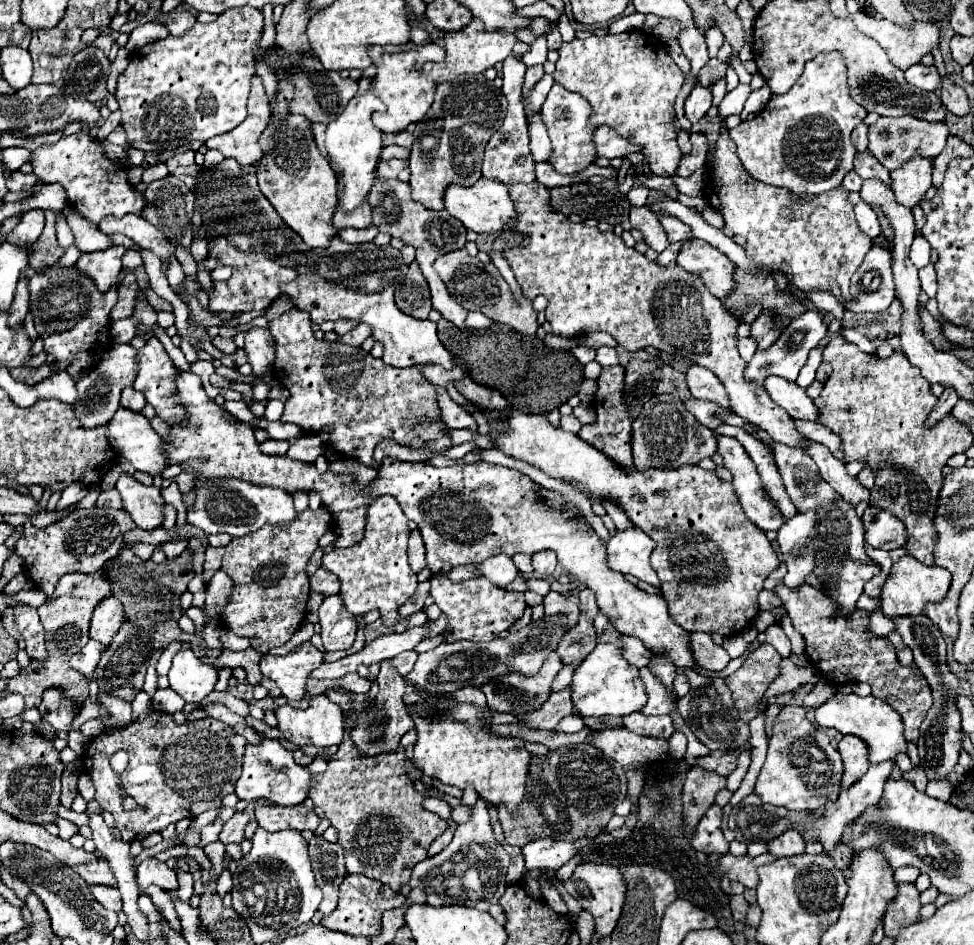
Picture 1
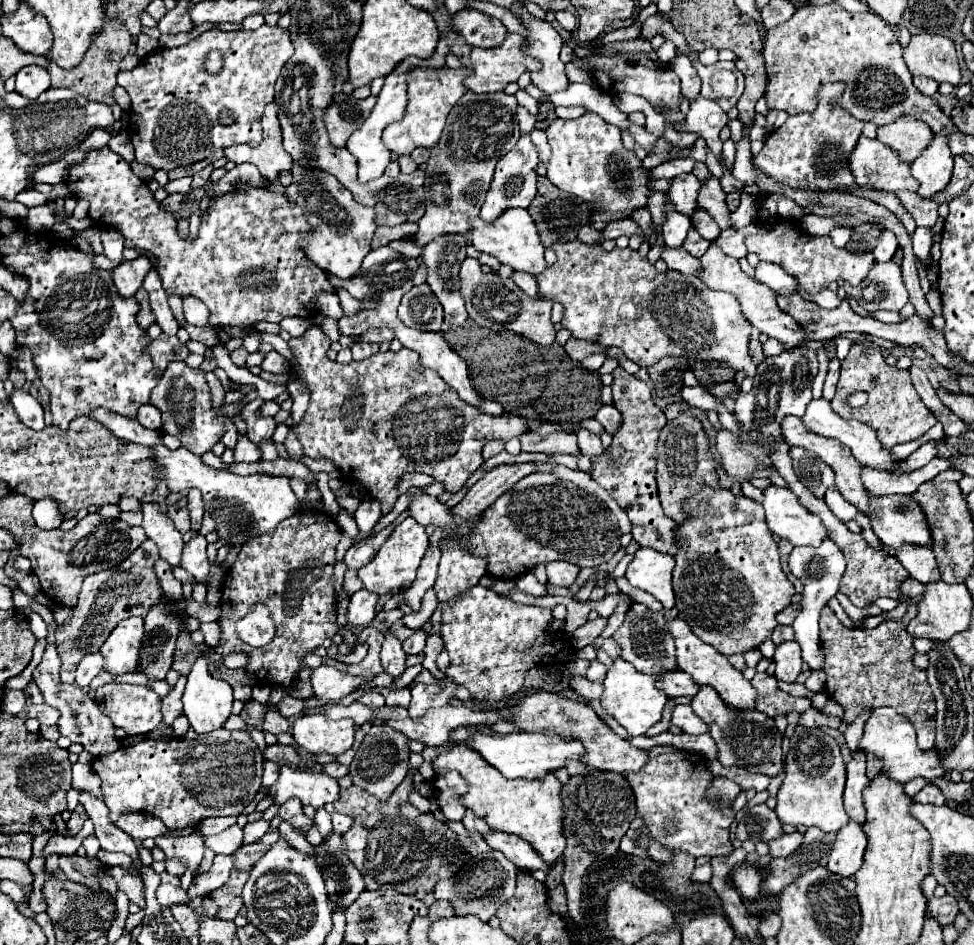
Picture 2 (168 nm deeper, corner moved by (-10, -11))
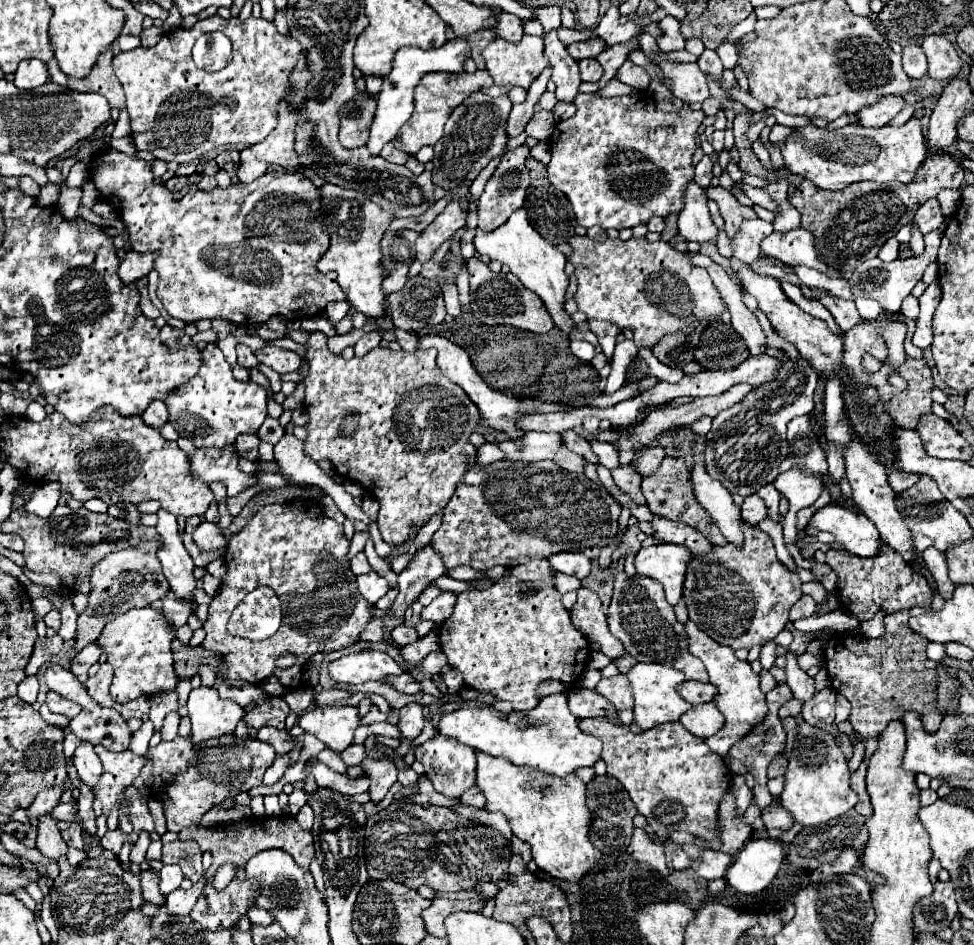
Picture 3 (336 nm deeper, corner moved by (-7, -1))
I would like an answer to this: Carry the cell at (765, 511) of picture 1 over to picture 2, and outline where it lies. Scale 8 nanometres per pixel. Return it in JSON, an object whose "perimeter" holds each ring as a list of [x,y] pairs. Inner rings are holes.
{"perimeter":[[[771,485],[763,493],[767,527],[771,533],[787,539],[791,545],[811,547],[819,547],[819,543],[829,537],[823,521],[817,515],[809,513],[791,489]]]}

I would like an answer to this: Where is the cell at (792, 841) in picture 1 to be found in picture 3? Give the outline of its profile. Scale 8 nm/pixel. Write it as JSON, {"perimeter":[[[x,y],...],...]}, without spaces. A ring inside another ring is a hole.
{"perimeter":[[[772,803],[768,807],[768,813],[762,813],[762,821],[764,821],[766,829],[782,829],[782,831],[788,831],[794,825],[792,815],[788,815],[780,803]]]}

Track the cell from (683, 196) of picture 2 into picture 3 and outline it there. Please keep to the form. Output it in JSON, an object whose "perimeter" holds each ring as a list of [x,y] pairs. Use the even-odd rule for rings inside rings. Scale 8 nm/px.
{"perimeter":[[[690,181],[684,191],[684,207],[678,213],[678,229],[686,241],[712,241],[716,239],[716,225],[710,219],[706,195],[700,185]]]}

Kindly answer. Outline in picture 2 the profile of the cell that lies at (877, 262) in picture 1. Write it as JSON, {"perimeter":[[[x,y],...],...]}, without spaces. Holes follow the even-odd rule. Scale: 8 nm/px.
{"perimeter":[[[893,261],[875,263],[875,267],[871,267],[867,273],[867,279],[863,279],[859,287],[851,287],[849,295],[857,299],[865,311],[901,311],[909,301],[909,293],[901,277],[901,267]]]}

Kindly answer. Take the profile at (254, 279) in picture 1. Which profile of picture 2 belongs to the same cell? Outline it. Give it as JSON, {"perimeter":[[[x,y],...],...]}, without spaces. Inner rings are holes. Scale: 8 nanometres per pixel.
{"perimeter":[[[109,147],[93,149],[83,163],[71,165],[67,185],[79,199],[91,203],[89,217],[99,223],[99,227],[119,229],[125,235],[125,247],[155,257],[157,267],[161,267],[157,273],[167,295],[193,295],[201,299],[209,309],[209,327],[253,327],[257,321],[279,323],[285,317],[313,317],[317,295],[323,291],[335,293],[327,275],[315,267],[301,249],[303,235],[311,233],[311,225],[303,211],[299,211],[299,205],[291,203],[283,193],[267,191],[267,185],[239,185],[225,195],[213,197],[201,217],[199,235],[195,239],[177,233],[177,219],[161,211],[161,203],[153,197],[147,183],[139,179],[129,163]]]}

